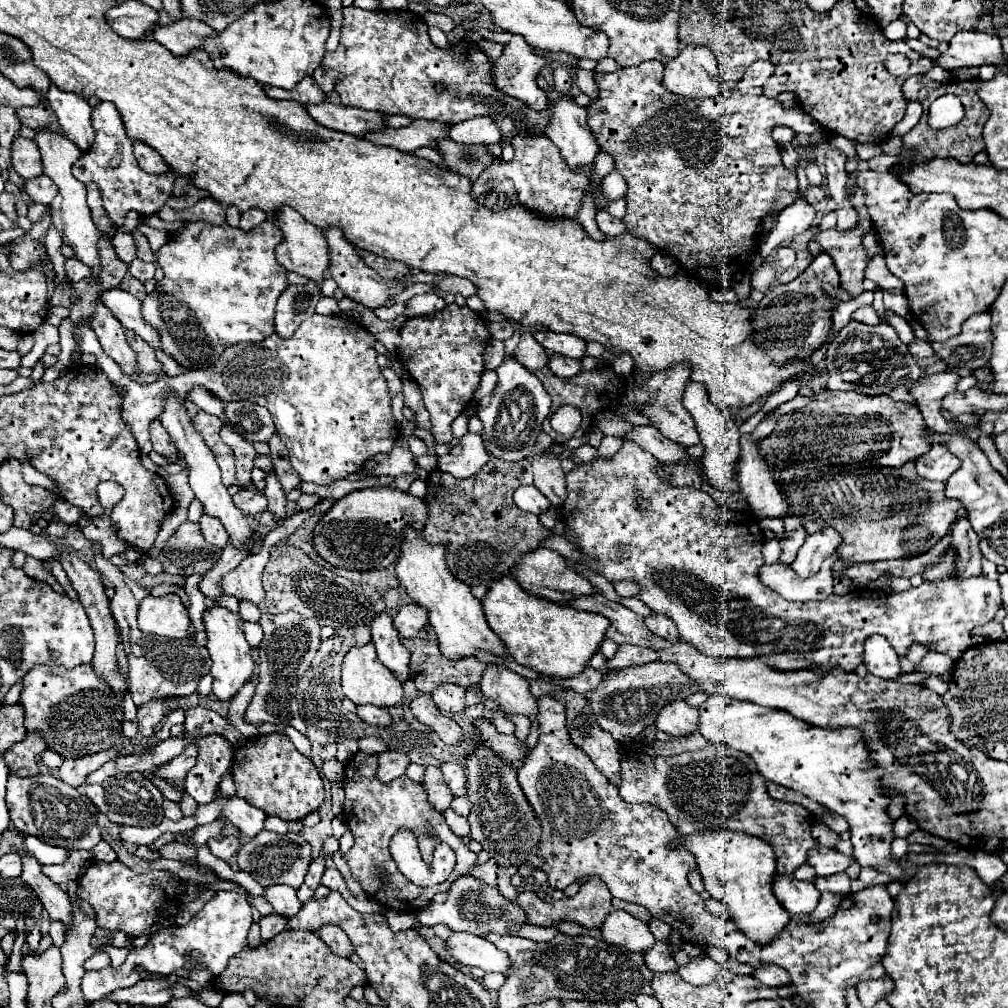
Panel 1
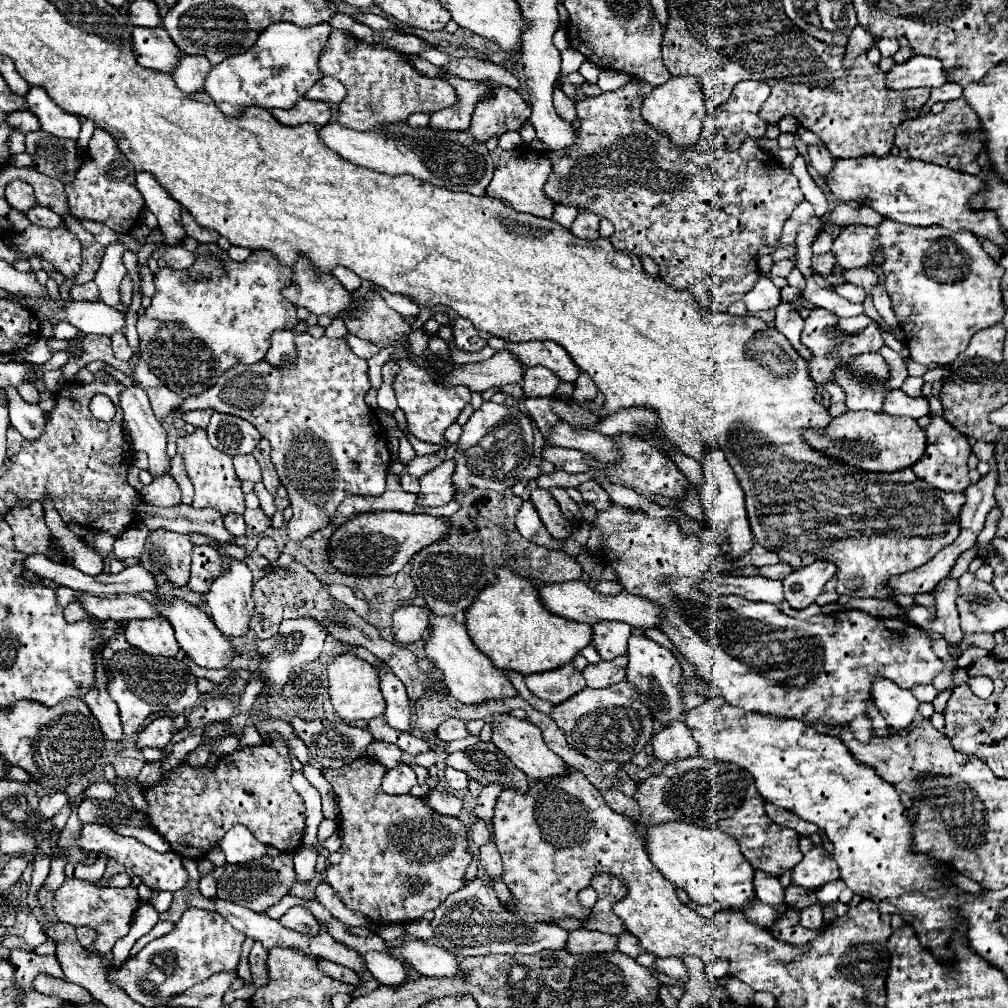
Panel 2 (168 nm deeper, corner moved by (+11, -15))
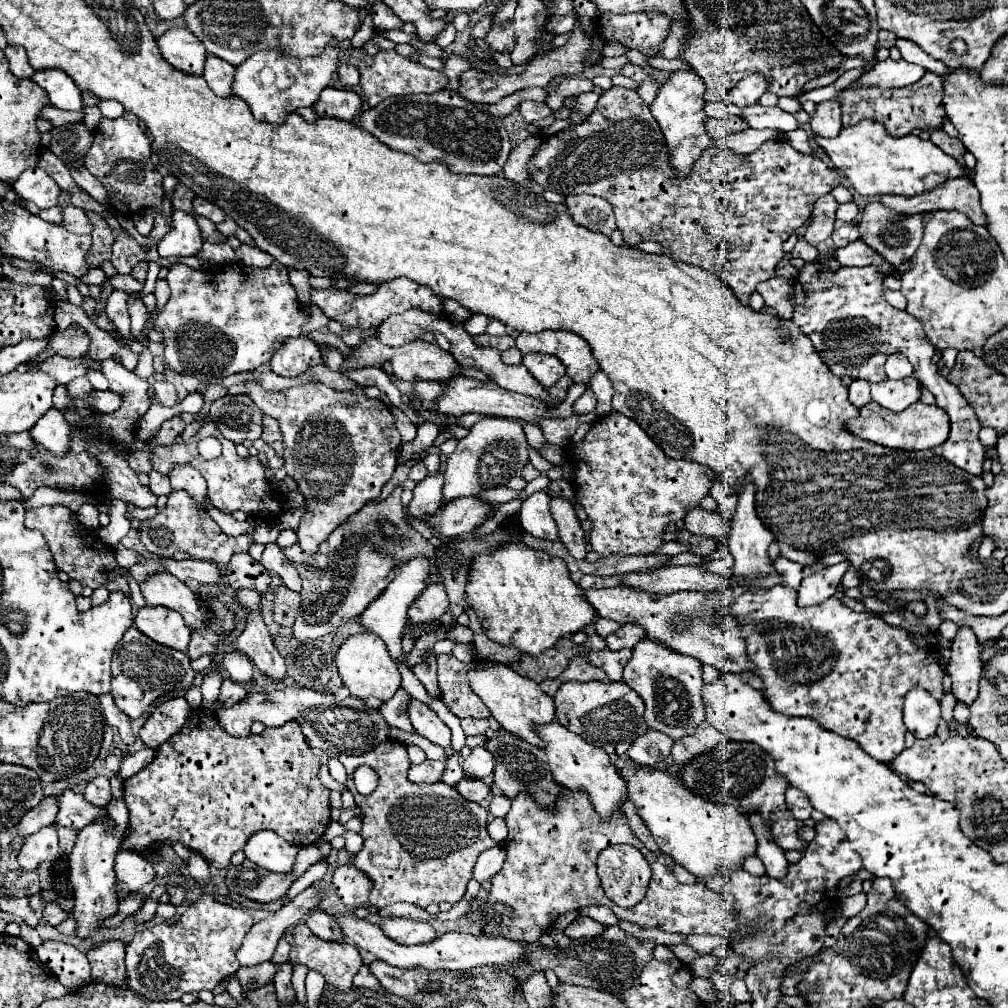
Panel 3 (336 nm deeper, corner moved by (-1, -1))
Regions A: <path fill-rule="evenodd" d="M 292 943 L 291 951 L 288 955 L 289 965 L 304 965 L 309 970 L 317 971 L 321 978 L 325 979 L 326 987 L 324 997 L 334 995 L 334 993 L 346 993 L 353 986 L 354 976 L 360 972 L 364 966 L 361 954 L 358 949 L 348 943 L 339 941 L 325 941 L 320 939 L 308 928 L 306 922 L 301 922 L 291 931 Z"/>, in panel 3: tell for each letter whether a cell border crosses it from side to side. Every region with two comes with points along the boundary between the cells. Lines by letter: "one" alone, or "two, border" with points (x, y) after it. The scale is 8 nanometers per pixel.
A: one

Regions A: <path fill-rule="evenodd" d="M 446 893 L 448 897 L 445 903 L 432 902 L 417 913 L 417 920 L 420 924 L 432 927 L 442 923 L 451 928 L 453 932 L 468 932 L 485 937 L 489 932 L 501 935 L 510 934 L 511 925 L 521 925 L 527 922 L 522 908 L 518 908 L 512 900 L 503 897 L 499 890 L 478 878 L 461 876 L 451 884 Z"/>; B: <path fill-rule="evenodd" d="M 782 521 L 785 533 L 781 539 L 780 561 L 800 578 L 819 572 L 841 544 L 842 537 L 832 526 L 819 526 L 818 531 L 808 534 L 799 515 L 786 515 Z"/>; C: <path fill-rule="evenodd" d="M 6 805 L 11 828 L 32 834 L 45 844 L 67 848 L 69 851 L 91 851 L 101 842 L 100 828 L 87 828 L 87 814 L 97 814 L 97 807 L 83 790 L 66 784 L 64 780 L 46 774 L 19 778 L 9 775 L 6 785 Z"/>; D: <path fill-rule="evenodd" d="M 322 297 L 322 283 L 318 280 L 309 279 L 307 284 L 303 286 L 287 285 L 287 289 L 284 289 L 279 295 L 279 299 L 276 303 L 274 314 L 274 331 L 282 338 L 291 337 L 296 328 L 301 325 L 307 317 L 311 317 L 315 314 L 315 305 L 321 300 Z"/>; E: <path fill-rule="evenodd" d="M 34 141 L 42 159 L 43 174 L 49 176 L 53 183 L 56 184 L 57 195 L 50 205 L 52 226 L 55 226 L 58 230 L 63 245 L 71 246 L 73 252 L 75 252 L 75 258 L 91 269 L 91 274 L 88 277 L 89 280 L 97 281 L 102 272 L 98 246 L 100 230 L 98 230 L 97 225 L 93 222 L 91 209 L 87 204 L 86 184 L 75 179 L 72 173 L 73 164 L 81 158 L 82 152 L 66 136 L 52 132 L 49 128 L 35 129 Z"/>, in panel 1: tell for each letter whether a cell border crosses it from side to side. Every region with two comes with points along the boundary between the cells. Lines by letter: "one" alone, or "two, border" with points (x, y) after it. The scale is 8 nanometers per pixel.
A: one
B: two, border (808, 534), (798, 550), (790, 565)
C: one
D: one
E: one

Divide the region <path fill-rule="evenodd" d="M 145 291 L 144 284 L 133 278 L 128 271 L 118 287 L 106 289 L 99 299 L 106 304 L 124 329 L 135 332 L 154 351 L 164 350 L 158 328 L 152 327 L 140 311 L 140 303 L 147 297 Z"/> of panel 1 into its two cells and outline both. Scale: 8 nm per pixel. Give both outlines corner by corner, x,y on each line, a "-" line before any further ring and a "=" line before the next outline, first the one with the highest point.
129,271
127,274
125,274
125,277
118,287
125,292
129,292
129,294
132,294
132,296
135,296
135,298
138,298
140,302
145,300
145,297
147,297
147,292
145,292
146,290
144,288
144,284
140,280
133,278
133,276
129,274
=
115,287
106,289
99,299
111,310
124,329
135,332
136,336
141,337
154,351
164,350
158,328
152,327
152,324
143,318
138,298

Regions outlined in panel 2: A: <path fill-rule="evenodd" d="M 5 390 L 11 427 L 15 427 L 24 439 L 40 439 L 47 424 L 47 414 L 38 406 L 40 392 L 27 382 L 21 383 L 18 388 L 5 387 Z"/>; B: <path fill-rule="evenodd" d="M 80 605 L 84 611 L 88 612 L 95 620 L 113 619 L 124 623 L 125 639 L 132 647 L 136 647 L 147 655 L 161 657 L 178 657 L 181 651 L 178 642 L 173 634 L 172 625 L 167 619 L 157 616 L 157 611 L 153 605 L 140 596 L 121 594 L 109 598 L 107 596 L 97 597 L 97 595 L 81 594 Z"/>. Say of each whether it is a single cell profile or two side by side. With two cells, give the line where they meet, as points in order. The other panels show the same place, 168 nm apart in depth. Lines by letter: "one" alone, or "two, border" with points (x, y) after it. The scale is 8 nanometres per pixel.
A: two, border (17, 388), (17, 392), (27, 402), (37, 404)
B: two, border (156, 616), (132, 619), (124, 623)

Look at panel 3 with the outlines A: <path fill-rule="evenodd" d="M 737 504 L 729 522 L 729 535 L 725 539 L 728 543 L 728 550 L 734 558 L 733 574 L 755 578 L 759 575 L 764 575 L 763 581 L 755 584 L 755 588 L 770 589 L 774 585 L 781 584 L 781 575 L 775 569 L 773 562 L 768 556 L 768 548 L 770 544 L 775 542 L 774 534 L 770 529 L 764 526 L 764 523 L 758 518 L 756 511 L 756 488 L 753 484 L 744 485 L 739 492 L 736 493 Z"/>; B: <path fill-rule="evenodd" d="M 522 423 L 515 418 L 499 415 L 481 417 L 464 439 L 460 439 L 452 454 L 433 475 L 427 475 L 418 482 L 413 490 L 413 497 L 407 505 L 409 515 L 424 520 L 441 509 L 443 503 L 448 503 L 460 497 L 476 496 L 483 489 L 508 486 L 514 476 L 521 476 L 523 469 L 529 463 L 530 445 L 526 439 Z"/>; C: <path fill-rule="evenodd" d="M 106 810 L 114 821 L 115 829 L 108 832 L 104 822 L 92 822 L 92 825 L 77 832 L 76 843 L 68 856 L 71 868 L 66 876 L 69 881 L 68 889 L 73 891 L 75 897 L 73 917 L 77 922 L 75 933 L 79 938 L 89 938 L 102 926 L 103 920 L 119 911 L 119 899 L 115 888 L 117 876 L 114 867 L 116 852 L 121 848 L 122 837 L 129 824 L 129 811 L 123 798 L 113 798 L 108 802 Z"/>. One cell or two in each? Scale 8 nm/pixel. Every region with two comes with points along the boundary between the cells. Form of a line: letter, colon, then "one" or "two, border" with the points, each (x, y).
A: one
B: two, border (443, 468), (443, 485), (443, 502)
C: one

